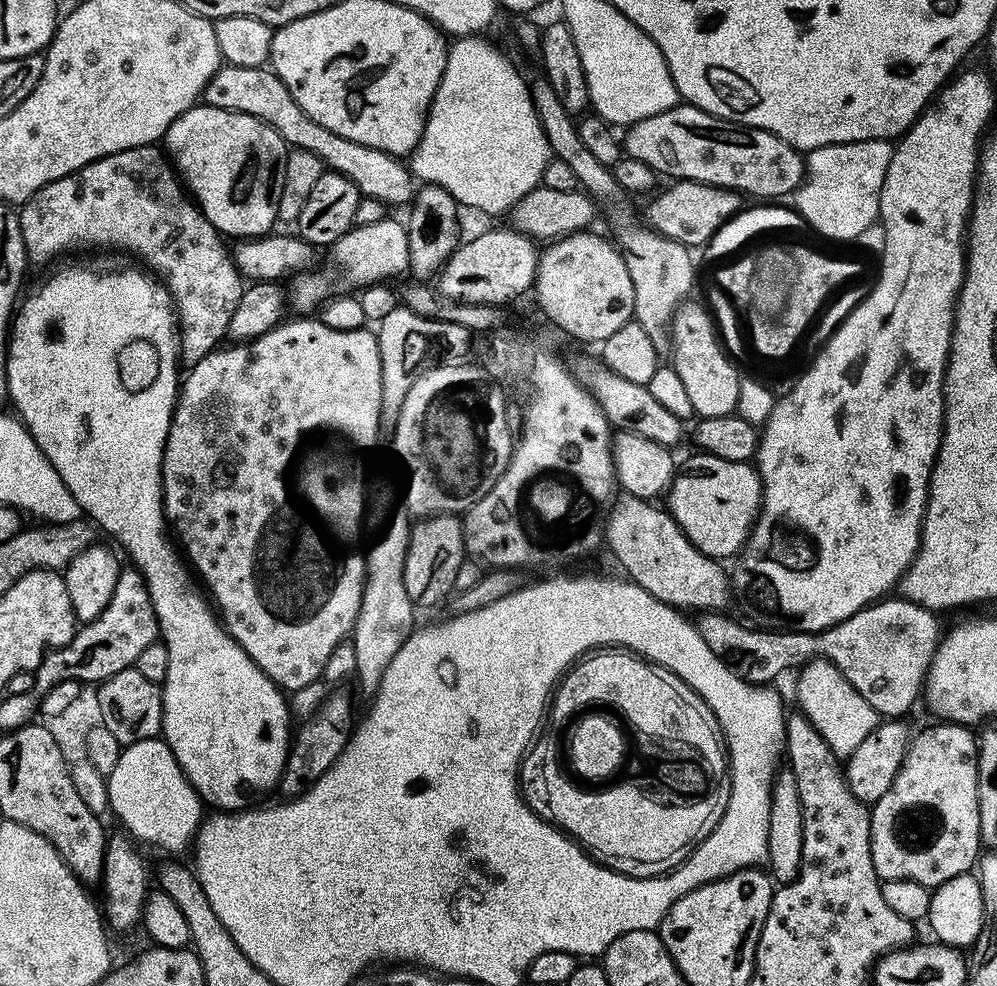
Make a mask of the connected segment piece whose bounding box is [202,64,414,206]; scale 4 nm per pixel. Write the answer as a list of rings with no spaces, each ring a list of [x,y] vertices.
[[[224,64],[205,86],[202,100],[210,108],[221,108],[227,112],[258,118],[263,124],[273,128],[285,145],[310,150],[310,154],[318,154],[325,169],[350,178],[350,182],[358,186],[361,197],[377,199],[387,206],[408,206],[414,199],[414,177],[403,159],[386,154],[382,150],[374,150],[370,146],[362,146],[357,140],[342,138],[326,130],[326,126],[314,122],[314,118],[310,118],[310,114],[306,114],[306,110],[302,110],[302,106],[294,102],[294,94],[290,94],[282,78],[278,78],[271,67]]]

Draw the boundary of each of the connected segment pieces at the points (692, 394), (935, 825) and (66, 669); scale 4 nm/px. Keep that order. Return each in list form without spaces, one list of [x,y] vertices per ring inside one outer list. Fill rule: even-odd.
[[[685,302],[681,304],[672,315],[671,367],[675,368],[678,378],[682,378],[683,384],[686,385],[690,406],[697,417],[718,418],[720,415],[730,415],[737,411],[736,403],[739,398],[741,373],[736,373],[736,368],[728,361],[727,354],[720,349],[720,344],[716,341],[716,328],[712,325],[707,310],[700,304],[692,303]]]
[[[936,722],[933,728],[926,728],[916,736],[913,735],[908,742],[908,753],[904,756],[902,766],[890,782],[890,790],[878,798],[878,802],[871,805],[872,813],[872,861],[874,870],[881,881],[885,880],[913,880],[922,886],[933,889],[938,887],[942,882],[950,878],[958,878],[965,875],[975,865],[981,851],[980,842],[980,823],[978,822],[978,770],[976,769],[976,745],[977,737],[974,735],[971,727],[963,724],[954,724],[951,722]]]
[[[128,566],[121,571],[118,586],[114,586],[114,598],[110,598],[106,610],[102,610],[98,618],[77,627],[76,635],[67,646],[47,652],[40,663],[38,676],[48,686],[63,680],[79,680],[85,685],[95,685],[114,678],[118,670],[133,667],[138,654],[142,654],[146,646],[157,643],[157,640],[156,615],[148,587],[135,567]]]

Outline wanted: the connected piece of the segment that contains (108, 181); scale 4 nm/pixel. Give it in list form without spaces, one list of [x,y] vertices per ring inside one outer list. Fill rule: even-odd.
[[[143,144],[142,146],[134,146],[130,150],[122,150],[118,154],[110,154],[106,158],[98,158],[94,162],[82,166],[82,170],[78,170],[66,178],[58,178],[46,186],[42,186],[42,190],[38,190],[29,200],[24,201],[19,209],[19,214],[22,238],[28,251],[28,259],[33,265],[48,264],[55,256],[60,256],[63,252],[72,252],[75,248],[121,248],[122,251],[137,256],[141,260],[137,261],[145,269],[155,273],[172,294],[172,302],[176,305],[176,314],[180,326],[180,358],[185,365],[191,366],[202,362],[202,358],[206,358],[206,354],[210,354],[216,348],[221,347],[223,340],[220,339],[225,339],[228,336],[230,318],[234,318],[234,309],[238,307],[238,302],[242,298],[246,287],[245,281],[242,279],[239,270],[236,269],[236,264],[232,261],[229,249],[227,247],[224,249],[225,239],[221,236],[221,233],[216,231],[215,226],[204,217],[200,205],[186,191],[181,177],[170,163],[163,147],[156,144]]]

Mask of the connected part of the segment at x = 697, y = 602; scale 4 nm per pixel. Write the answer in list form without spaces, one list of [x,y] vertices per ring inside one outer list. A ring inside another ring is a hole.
[[[620,494],[611,512],[607,513],[604,525],[606,548],[616,555],[617,562],[624,567],[623,575],[663,604],[677,610],[699,614],[727,609],[729,573],[720,569],[723,568],[721,561],[702,554],[702,550],[692,545],[672,513],[661,505],[660,509],[658,505],[651,500]]]

